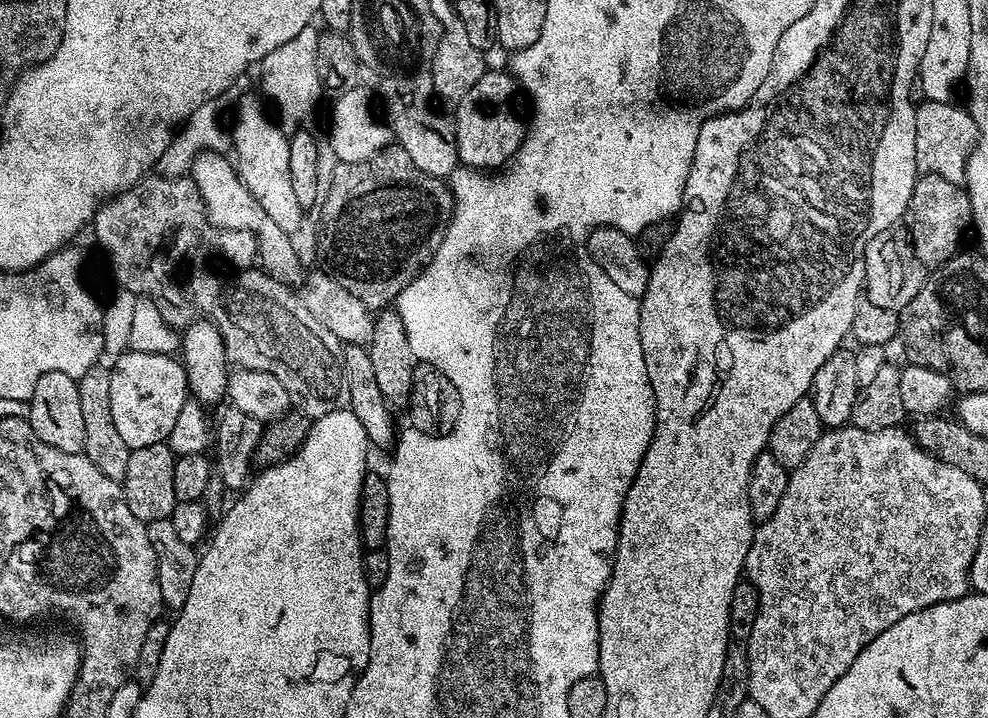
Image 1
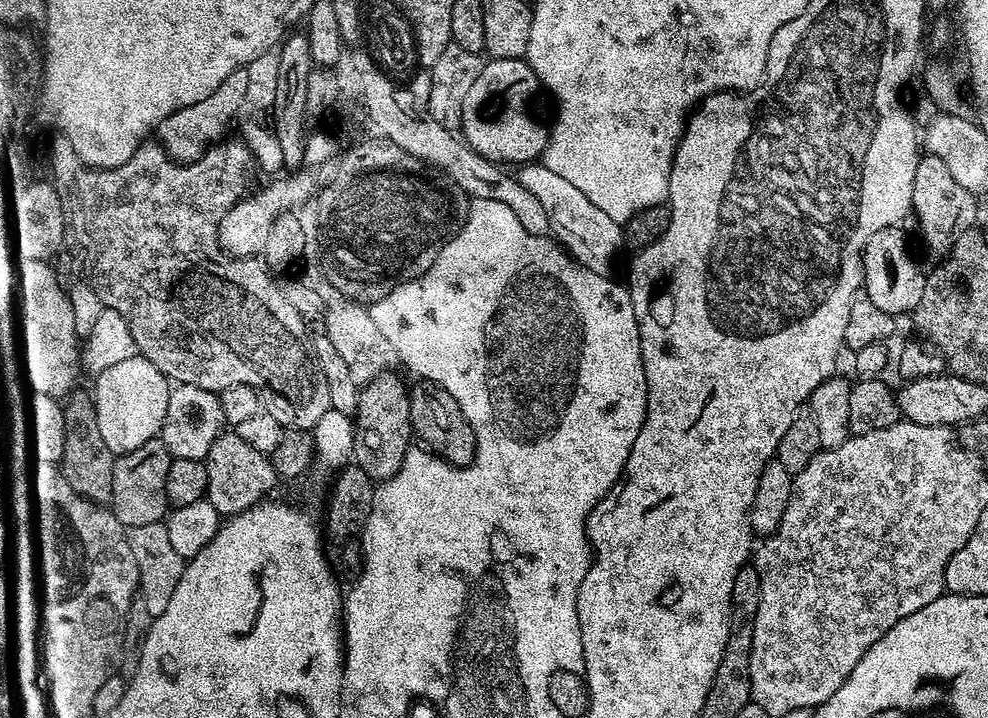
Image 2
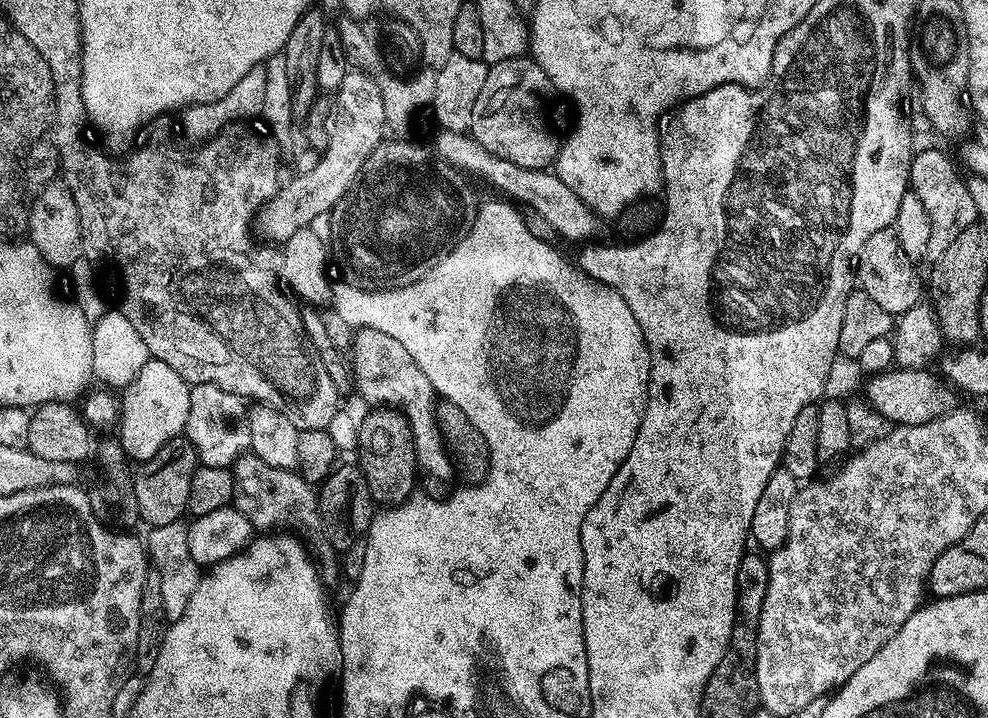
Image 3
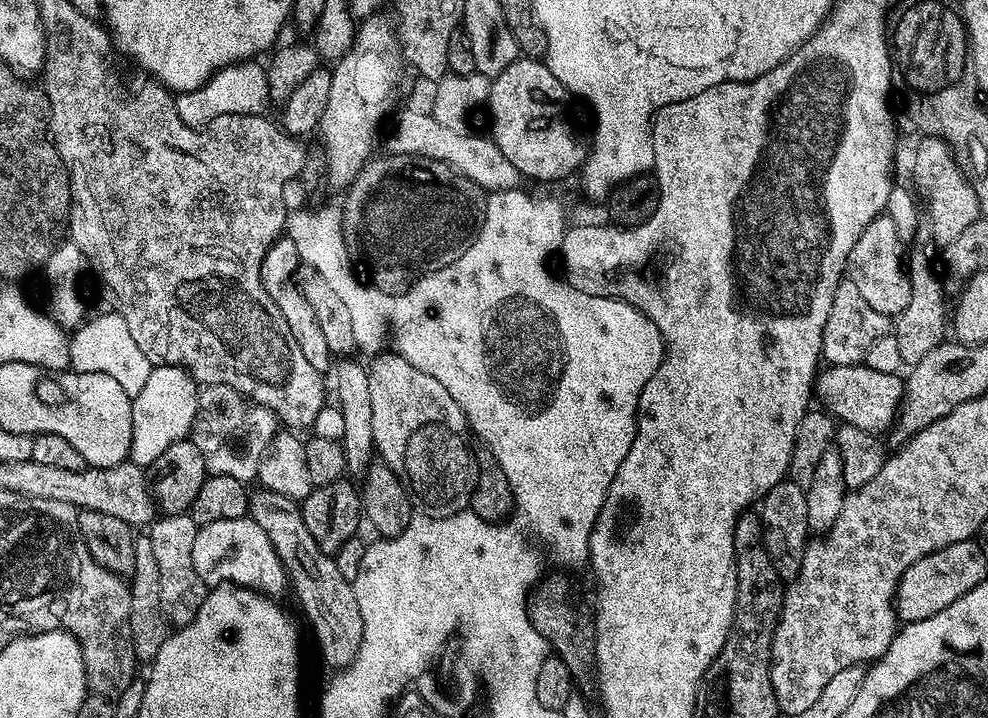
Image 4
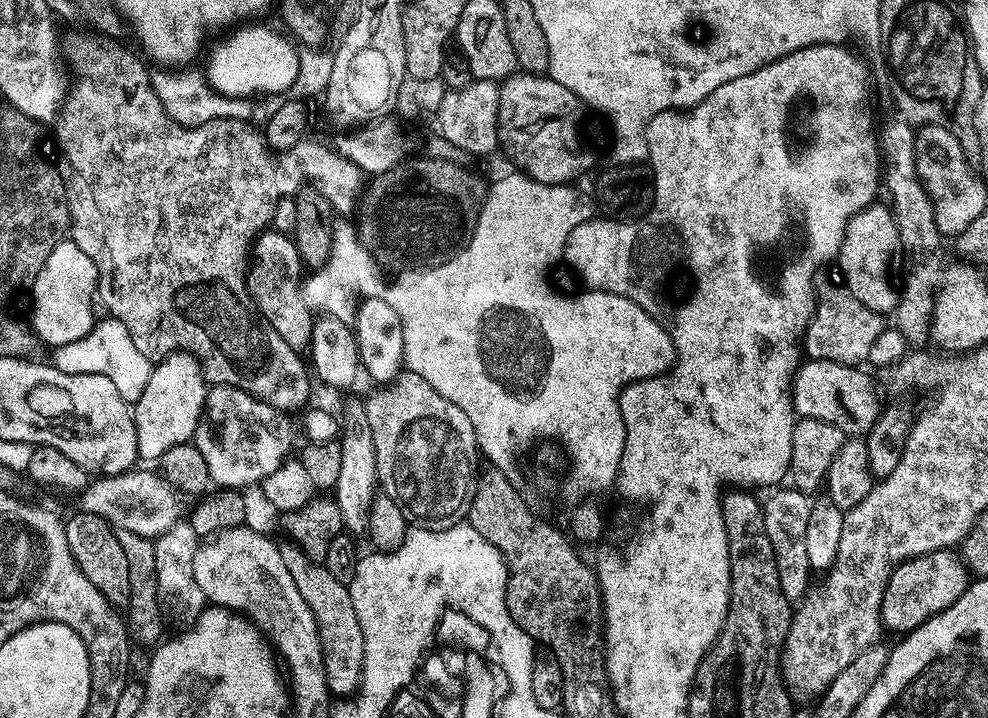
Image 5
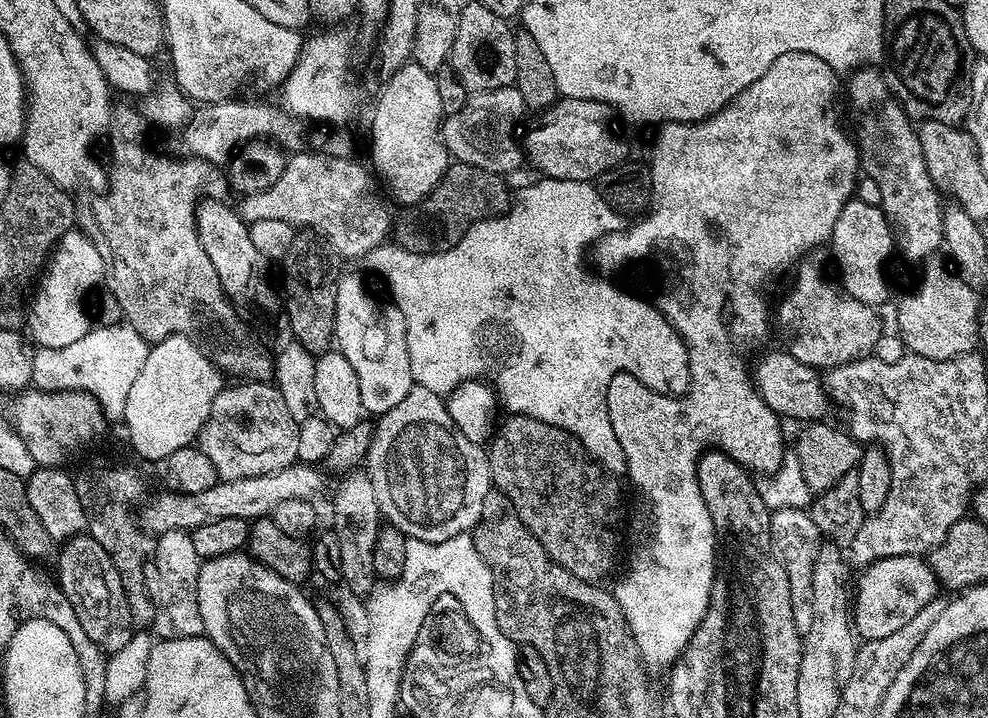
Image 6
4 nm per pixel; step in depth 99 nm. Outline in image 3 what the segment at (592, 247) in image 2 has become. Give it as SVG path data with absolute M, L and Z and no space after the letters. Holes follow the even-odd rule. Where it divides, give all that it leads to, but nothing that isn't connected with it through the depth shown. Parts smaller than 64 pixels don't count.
M443 130L437 131L437 133L434 152L445 165L451 166L469 177L481 176L490 187L500 191L497 193L501 197L512 202L519 202L525 209L533 208L531 211L544 218L550 226L554 226L565 241L585 241L588 238L586 236L595 230L597 221L594 219L592 209L587 208L580 201L578 194L574 194L574 190L570 190L570 186L566 186L566 182L562 182L555 171L542 168L530 170L526 166L514 166L514 162L506 162L506 158L498 158L494 154L490 154L490 150L486 150L486 146L479 144L471 134Z

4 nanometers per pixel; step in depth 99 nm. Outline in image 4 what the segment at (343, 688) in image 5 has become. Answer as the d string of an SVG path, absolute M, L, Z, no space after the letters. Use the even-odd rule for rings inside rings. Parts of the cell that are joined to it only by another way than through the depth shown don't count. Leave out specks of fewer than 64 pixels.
M267 490L257 493L250 500L251 519L266 530L266 538L270 538L284 573L288 575L291 591L296 591L296 600L312 627L312 636L316 639L316 648L325 666L331 670L348 668L354 662L362 640L362 610L358 610L353 581L342 578L335 559L329 553L320 551L318 542L302 522L297 501Z

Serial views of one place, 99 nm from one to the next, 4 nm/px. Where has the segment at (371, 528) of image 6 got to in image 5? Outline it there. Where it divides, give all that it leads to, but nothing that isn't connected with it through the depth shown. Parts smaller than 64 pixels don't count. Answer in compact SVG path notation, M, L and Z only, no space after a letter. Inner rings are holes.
M356 404L344 417L339 442L342 446L341 471L333 488L334 499L344 528L352 534L364 534L368 530L369 510L378 494L379 480L373 434L370 433L369 422L361 405Z

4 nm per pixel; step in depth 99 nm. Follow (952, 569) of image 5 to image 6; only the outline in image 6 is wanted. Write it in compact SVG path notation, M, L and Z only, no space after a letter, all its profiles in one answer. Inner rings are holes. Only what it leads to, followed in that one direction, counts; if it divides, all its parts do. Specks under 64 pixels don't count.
M891 556L867 565L854 580L854 603L850 608L850 623L861 641L886 638L906 626L922 606L937 599L938 585L932 568L920 556Z

